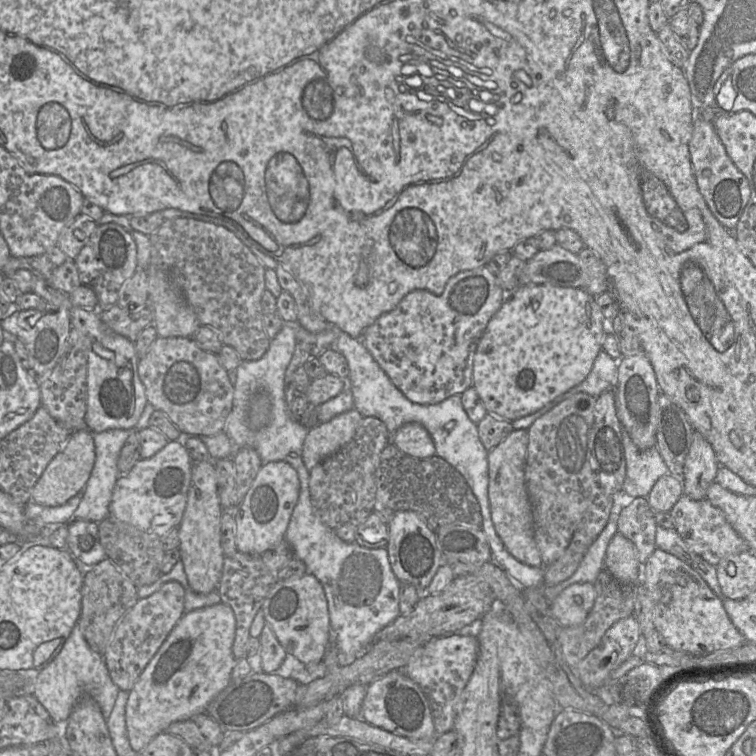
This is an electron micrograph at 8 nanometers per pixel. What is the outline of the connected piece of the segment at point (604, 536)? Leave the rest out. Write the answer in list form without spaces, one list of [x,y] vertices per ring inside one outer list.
[[[623,493],[613,495],[613,506],[608,523],[585,552],[582,561],[575,571],[574,581],[594,583],[598,574],[605,568],[606,550],[610,540],[618,532],[618,517],[623,507],[626,506],[627,499],[628,497]]]

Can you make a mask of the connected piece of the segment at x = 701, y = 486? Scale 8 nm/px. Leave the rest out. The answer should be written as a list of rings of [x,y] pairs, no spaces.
[[[694,432],[684,464],[684,495],[693,500],[706,499],[707,489],[715,481],[719,467],[710,443],[700,433]]]

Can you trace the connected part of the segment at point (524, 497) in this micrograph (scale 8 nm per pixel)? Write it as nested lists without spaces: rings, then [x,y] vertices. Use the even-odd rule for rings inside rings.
[[[513,430],[488,452],[488,496],[495,530],[507,551],[518,561],[533,567],[543,562],[534,537],[532,507],[525,484],[528,430]]]

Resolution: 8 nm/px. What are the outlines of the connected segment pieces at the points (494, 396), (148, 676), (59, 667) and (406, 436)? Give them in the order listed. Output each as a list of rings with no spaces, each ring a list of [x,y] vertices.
[[[538,284],[519,285],[513,292],[507,293],[507,297],[501,308],[489,320],[479,340],[474,356],[472,386],[476,389],[487,412],[498,418],[514,421],[532,414],[586,379],[597,355],[602,349],[606,332],[607,322],[604,320],[603,314],[595,300],[595,296],[589,294],[585,289]]]
[[[226,603],[184,613],[129,691],[126,726],[136,752],[173,722],[206,713],[209,703],[229,685],[237,661],[232,651],[235,631],[235,615]]]
[[[79,621],[66,639],[61,651],[38,674],[34,696],[46,708],[55,722],[67,721],[82,697],[93,698],[108,719],[120,689],[112,681],[103,656],[88,645]]]
[[[407,423],[400,427],[392,443],[405,454],[415,458],[430,458],[436,453],[429,432],[418,423]]]

